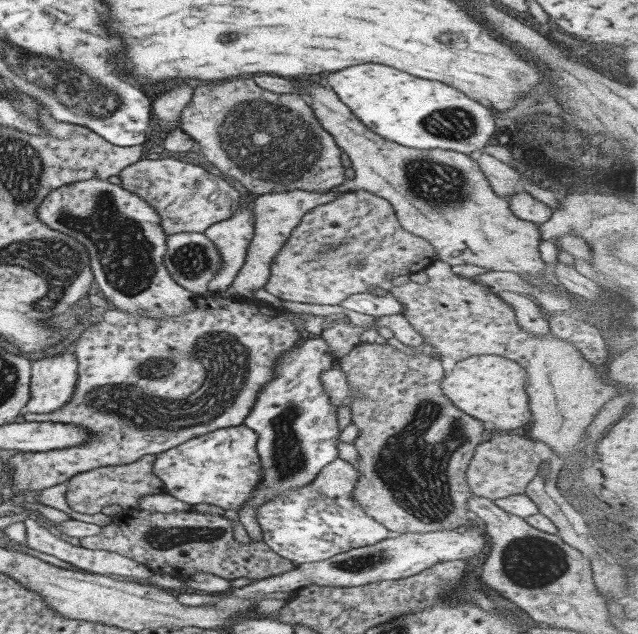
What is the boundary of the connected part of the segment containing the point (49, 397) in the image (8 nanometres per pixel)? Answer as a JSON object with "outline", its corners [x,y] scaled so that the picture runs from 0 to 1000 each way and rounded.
{"outline":[[[107,550],[47,571],[45,628],[34,650],[83,650],[110,631],[122,574],[118,560]]]}

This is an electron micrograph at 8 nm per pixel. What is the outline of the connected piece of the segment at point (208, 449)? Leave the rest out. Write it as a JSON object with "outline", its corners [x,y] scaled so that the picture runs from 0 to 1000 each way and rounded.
{"outline":[[[381,667],[332,678],[246,715],[237,744],[255,762],[257,776],[284,793],[296,798],[331,795],[350,806],[375,809],[381,793],[393,787],[411,760],[401,691],[401,681]]]}

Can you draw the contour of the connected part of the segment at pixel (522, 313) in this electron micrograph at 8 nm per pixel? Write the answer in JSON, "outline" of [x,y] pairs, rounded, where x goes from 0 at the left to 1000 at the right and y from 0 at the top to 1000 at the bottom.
{"outline":[[[785,459],[779,461],[777,465],[788,476],[799,479],[806,492],[807,508],[812,509],[817,521],[837,527],[837,530],[850,530],[850,527],[862,524],[859,508],[846,486],[832,473],[809,461]]]}

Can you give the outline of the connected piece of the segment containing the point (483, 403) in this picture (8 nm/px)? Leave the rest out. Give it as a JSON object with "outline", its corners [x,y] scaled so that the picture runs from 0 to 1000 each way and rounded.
{"outline":[[[741,560],[719,566],[704,590],[690,599],[693,620],[710,634],[713,644],[723,650],[748,659],[771,678],[801,678],[813,675],[829,666],[829,644],[826,644],[826,621],[823,621],[823,590],[807,571],[776,560]]]}

